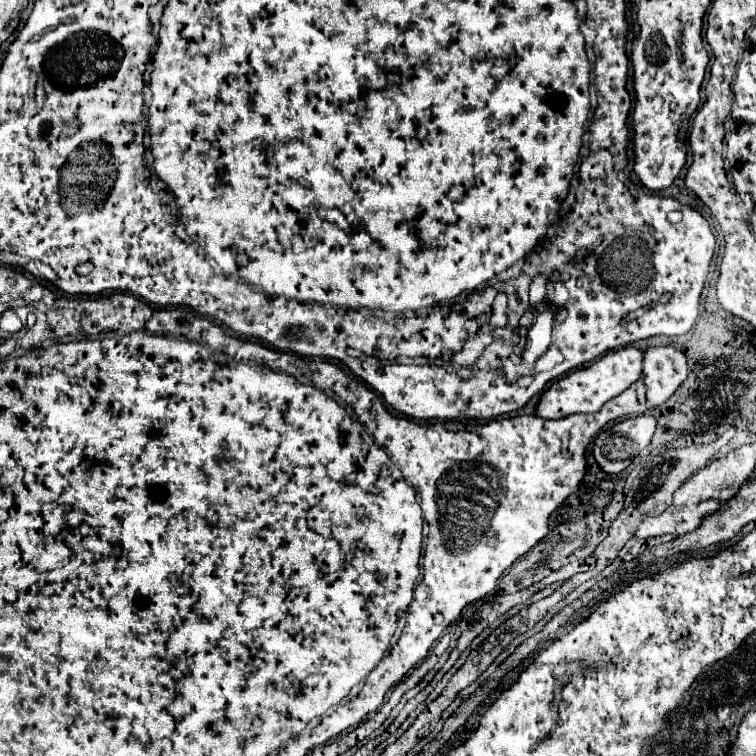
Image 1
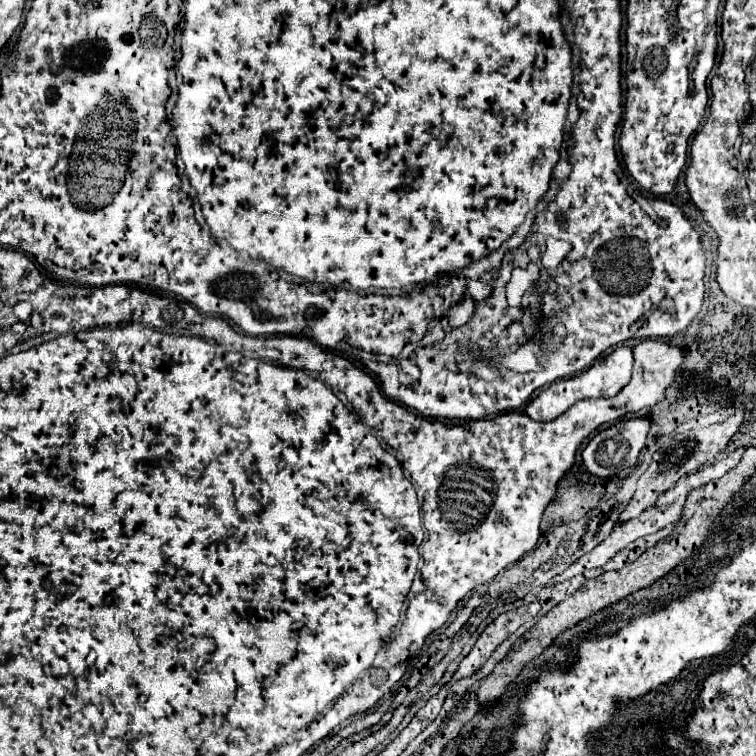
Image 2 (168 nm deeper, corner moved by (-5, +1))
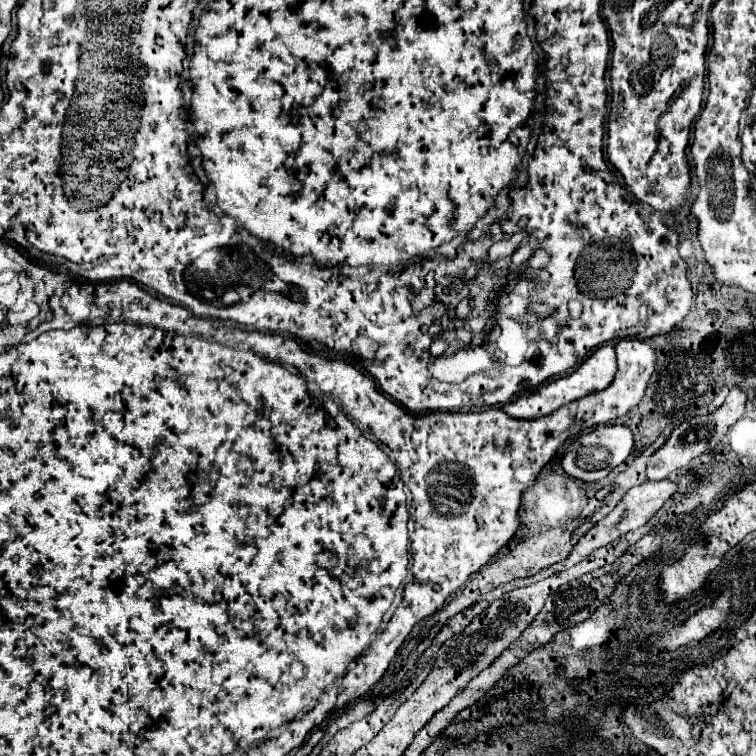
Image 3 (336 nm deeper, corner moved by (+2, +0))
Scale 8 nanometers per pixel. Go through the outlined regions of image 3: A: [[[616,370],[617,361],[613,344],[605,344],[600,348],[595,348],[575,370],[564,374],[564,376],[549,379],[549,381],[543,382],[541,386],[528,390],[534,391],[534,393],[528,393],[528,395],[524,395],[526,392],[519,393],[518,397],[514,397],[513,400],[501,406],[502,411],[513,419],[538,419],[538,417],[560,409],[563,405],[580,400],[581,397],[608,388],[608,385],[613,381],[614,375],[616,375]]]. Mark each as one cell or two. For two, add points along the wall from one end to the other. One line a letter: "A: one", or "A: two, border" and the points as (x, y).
A: one

